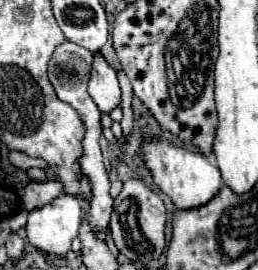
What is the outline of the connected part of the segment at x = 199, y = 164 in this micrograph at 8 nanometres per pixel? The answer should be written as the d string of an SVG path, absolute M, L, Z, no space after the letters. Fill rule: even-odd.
M155 136L155 138L143 140L139 152L143 158L143 166L151 172L155 184L181 210L193 208L193 206L203 206L223 186L223 180L221 180L221 174L219 174L219 168L215 166L215 162L197 150L189 150L167 138Z

